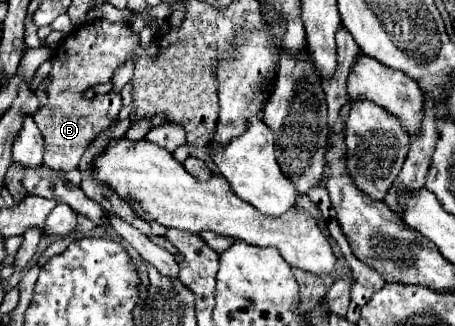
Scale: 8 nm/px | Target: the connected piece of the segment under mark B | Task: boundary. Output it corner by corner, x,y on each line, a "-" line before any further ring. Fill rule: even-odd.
92,20
78,26
56,50
52,62
52,82
46,88
47,104
33,116
44,140
44,166
68,172
78,168
80,158
92,140
116,124
116,96
96,96
92,100
84,98
84,92
94,84
112,80
116,66
124,64
130,50
140,46
140,36
128,24
114,24
108,20

